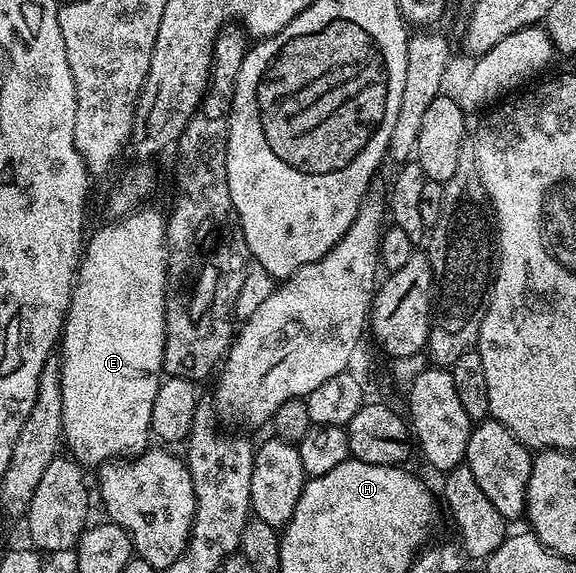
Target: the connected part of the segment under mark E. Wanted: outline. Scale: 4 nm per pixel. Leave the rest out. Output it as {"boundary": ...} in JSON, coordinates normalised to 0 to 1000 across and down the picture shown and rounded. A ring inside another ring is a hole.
{"boundary":[[[241,361],[238,366],[214,375],[200,391],[177,398],[163,414],[146,426],[142,457],[135,464],[135,487],[128,490],[128,518],[122,524],[122,538],[115,545],[115,565],[104,588],[104,681],[109,684],[109,740],[106,766],[122,784],[120,794],[142,813],[163,810],[175,813],[207,799],[231,799],[241,789],[252,789],[262,773],[260,738],[264,736],[264,702],[271,702],[271,681],[285,661],[281,627],[285,625],[285,597],[288,595],[288,462],[292,435],[288,429],[290,379],[280,377],[267,363]]]}

